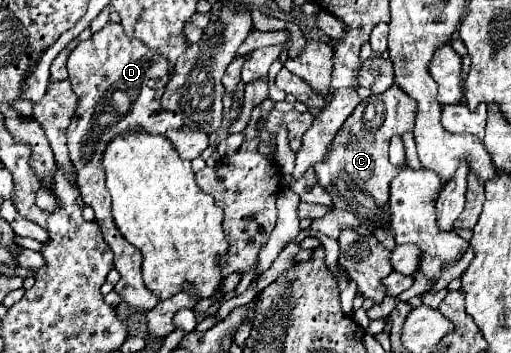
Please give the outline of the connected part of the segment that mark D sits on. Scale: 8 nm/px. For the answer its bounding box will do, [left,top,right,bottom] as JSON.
[66,21,208,311]

